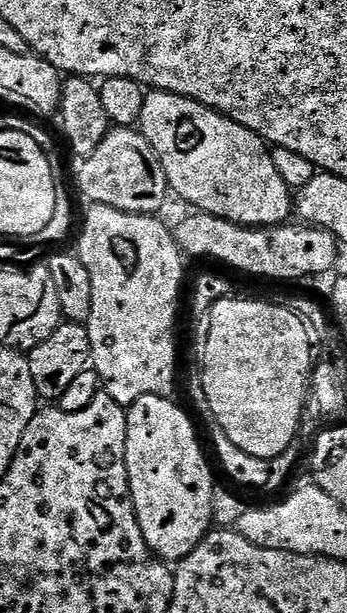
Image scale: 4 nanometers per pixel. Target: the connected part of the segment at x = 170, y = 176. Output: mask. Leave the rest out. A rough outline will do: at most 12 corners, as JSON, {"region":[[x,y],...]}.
{"region":[[147,91],[140,131],[173,195],[245,228],[291,219],[265,140]]}

